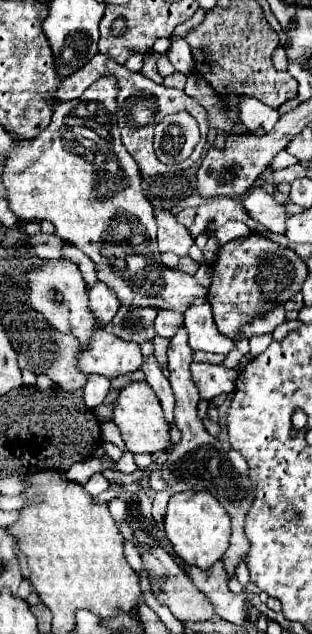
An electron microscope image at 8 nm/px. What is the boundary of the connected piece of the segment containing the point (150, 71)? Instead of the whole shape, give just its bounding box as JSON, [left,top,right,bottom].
[143,54,163,82]

